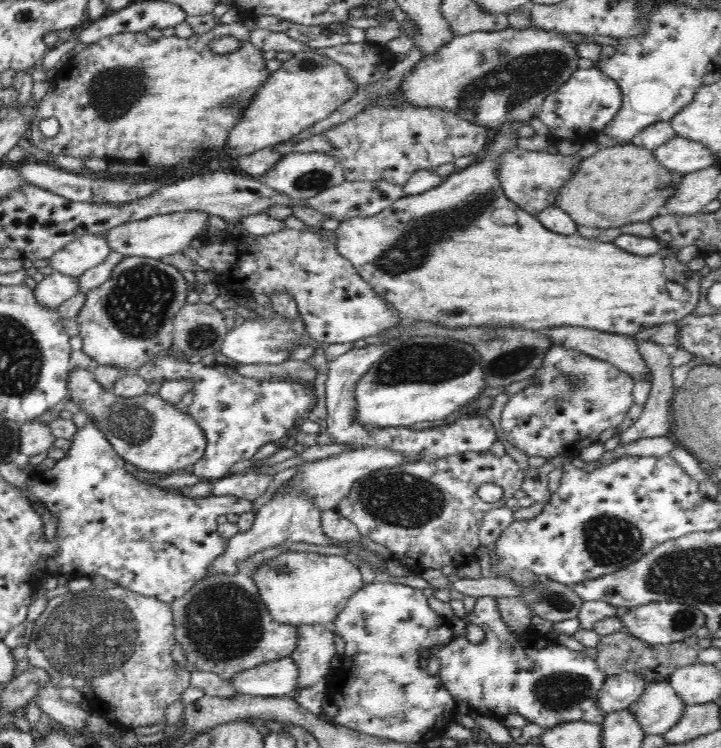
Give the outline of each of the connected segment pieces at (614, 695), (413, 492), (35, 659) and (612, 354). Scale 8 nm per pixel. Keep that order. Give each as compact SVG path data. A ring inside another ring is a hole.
M636 673L608 676L598 691L595 704L606 713L628 709L650 683Z
M490 450L480 453L468 451L464 454L455 454L447 456L443 459L436 459L431 463L426 460L413 463L404 463L390 468L375 470L374 472L371 472L370 474L356 480L356 482L354 482L351 486L350 492L342 498L342 500L340 500L336 509L342 516L344 516L344 518L348 518L350 522L353 522L356 525L356 528L362 535L362 538L368 538L368 540L372 540L372 542L378 542L378 544L386 546L386 548L388 548L391 552L390 558L400 560L404 566L408 566L410 570L414 570L414 572L418 572L418 574L420 574L420 572L424 572L424 570L428 568L441 569L444 568L444 566L448 566L448 564L462 568L466 563L477 560L476 549L481 545L479 530L485 514L493 508L500 508L501 506L504 506L504 503L507 500L510 500L517 490L521 489L521 484L524 480L525 473L526 472L520 468L520 465L513 458L510 458L508 455L496 457ZM486 482L498 484L498 486L503 488L503 497L499 501L492 503L484 502L480 499L480 497L478 497L478 488L480 488L482 484L486 484Z
M108 588L105 590L85 589L78 593L62 594L61 597L50 598L46 600L45 613L38 618L38 622L34 622L34 634L32 640L27 645L28 659L30 659L30 667L44 669L50 675L51 683L59 689L76 688L83 694L90 703L90 714L105 718L110 725L121 727L125 730L133 730L137 727L146 727L166 722L166 709L170 704L180 701L182 693L190 686L191 674L177 667L177 663L171 658L174 645L177 644L175 638L175 625L171 605L153 597L142 596L142 594L134 593L132 590L121 588Z
M556 326L550 328L550 340L566 348L576 349L578 352L590 355L595 359L609 362L619 370L629 374L635 382L651 382L651 370L646 365L646 361L640 354L638 345L632 336L612 334L582 326Z

